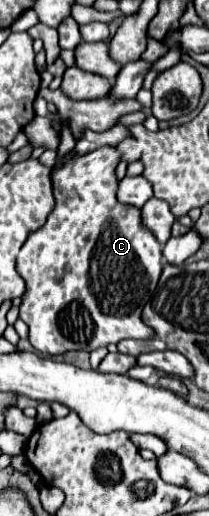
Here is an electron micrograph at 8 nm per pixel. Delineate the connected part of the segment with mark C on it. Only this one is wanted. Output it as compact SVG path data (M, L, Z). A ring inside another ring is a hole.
M99 147L87 155L77 155L75 149L65 153L61 157L61 161L53 167L51 171L51 183L53 183L53 197L55 197L55 207L47 219L47 223L43 225L43 231L35 231L35 235L31 235L31 239L27 239L27 243L21 247L19 257L17 257L17 271L23 275L25 283L27 283L27 295L23 295L23 303L21 303L21 319L29 325L29 341L31 345L41 351L41 353L49 353L49 355L59 355L71 349L81 349L81 351L95 351L99 347L107 347L111 343L119 343L123 339L151 339L153 331L141 321L141 311L145 307L145 303L151 299L151 295L157 289L161 271L163 271L163 251L161 245L157 243L157 239L153 235L149 235L147 231L143 231L141 227L141 211L137 207L127 207L123 203L117 201L117 175L115 175L115 167L121 161L121 153L117 151L117 147Z

